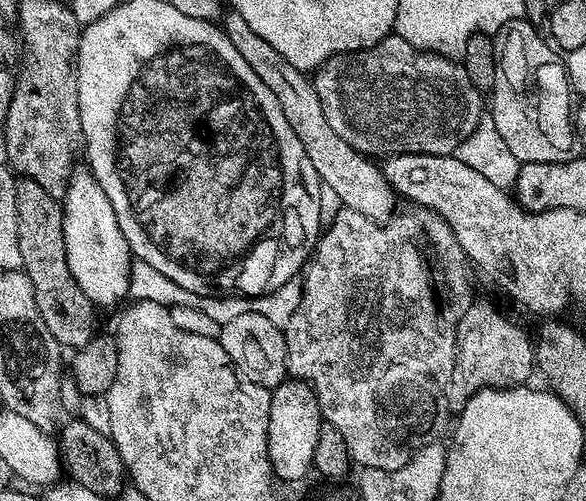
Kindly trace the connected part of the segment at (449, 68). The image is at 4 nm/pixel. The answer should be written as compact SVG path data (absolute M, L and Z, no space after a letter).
M396 35L369 49L336 53L321 64L311 80L331 131L352 149L374 158L385 159L395 153L456 154L459 143L475 131L483 116L482 90L471 83L464 64L416 49Z

